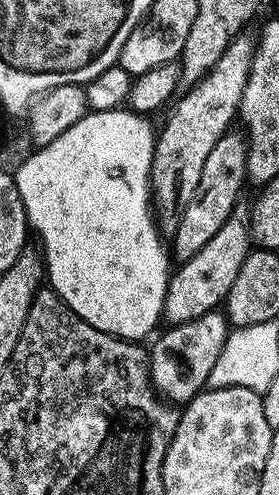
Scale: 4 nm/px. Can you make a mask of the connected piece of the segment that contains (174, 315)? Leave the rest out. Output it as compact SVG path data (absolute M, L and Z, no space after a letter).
M239 203L233 214L215 231L215 235L191 259L180 262L172 270L169 286L165 288L164 320L170 326L182 325L191 319L199 319L199 315L214 312L224 302L227 291L231 291L231 283L235 283L235 275L239 275L239 267L243 267L243 259L247 259L251 248L249 232L250 206Z

